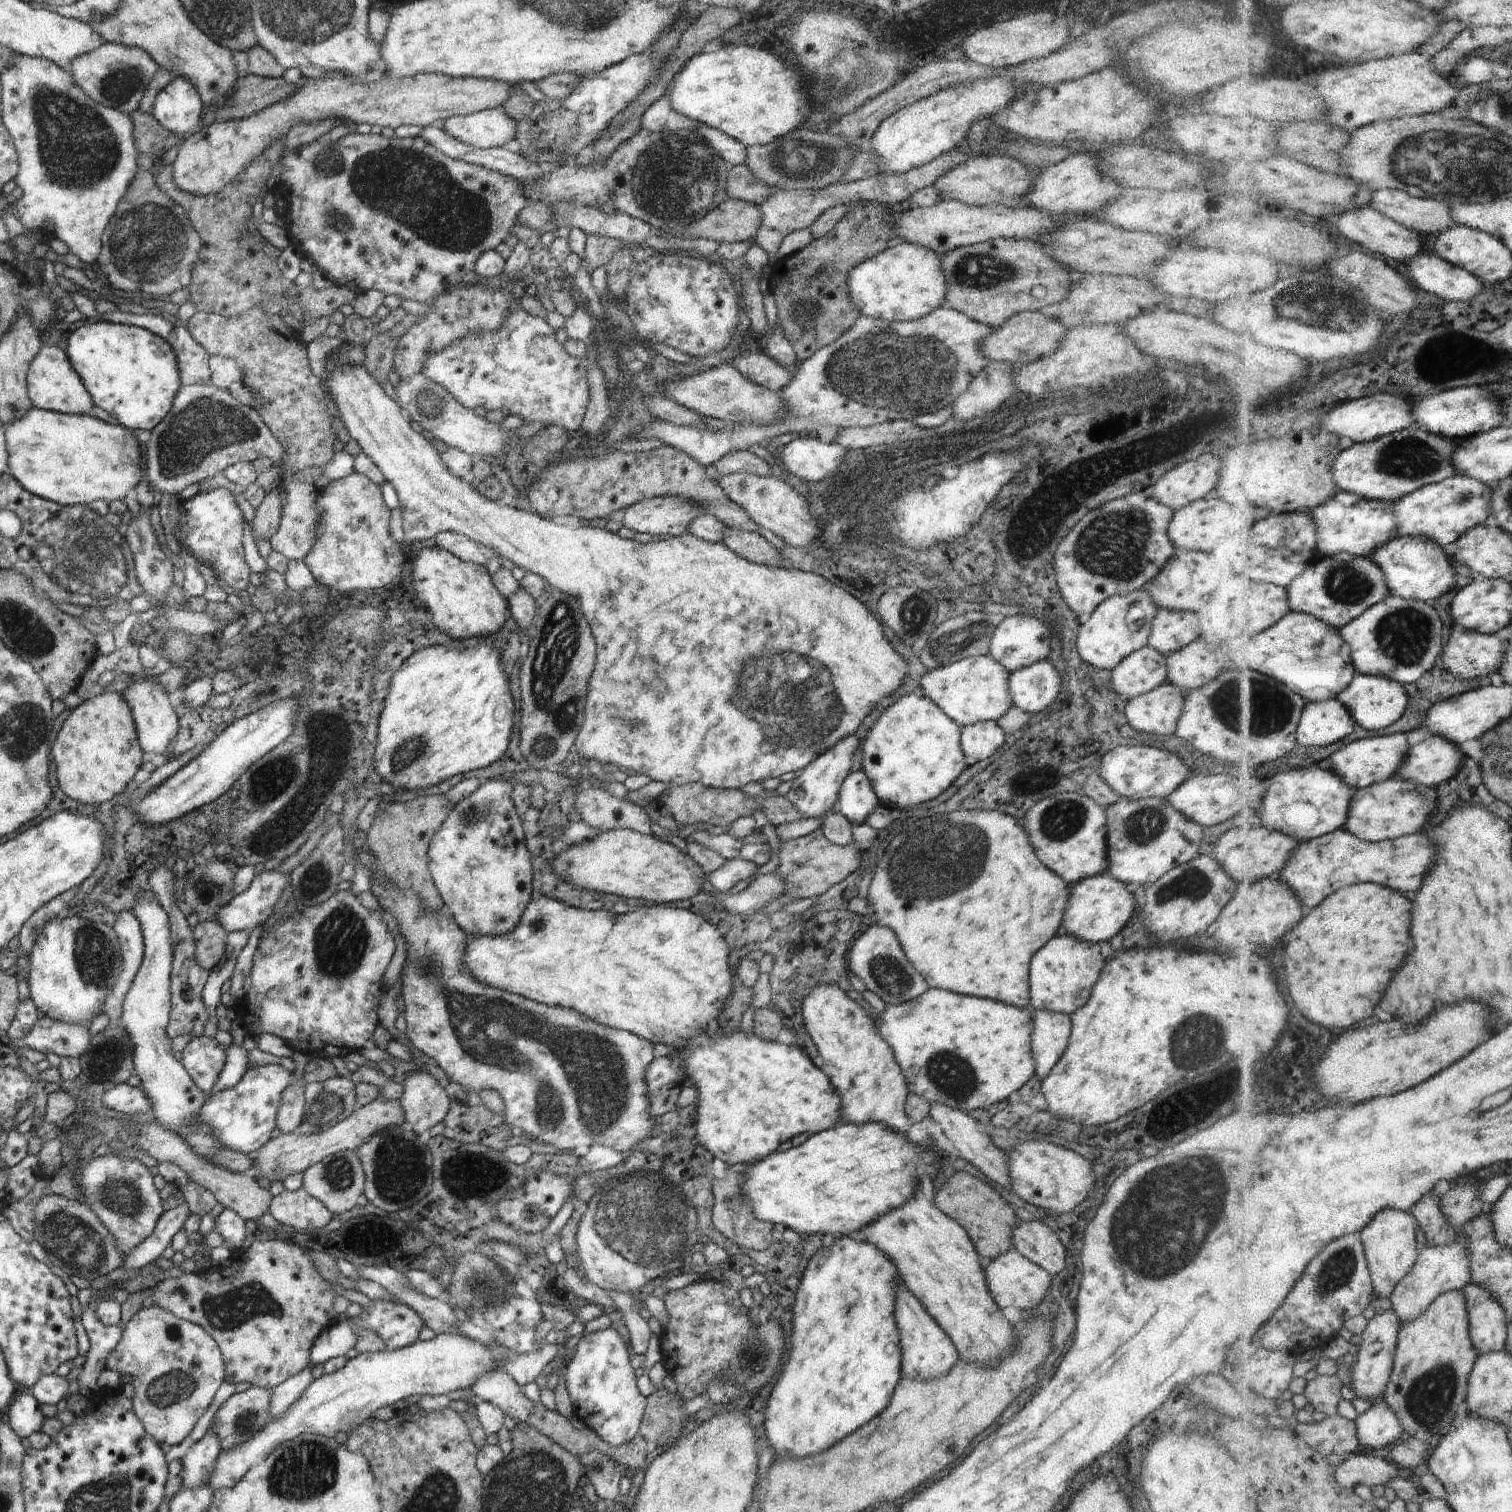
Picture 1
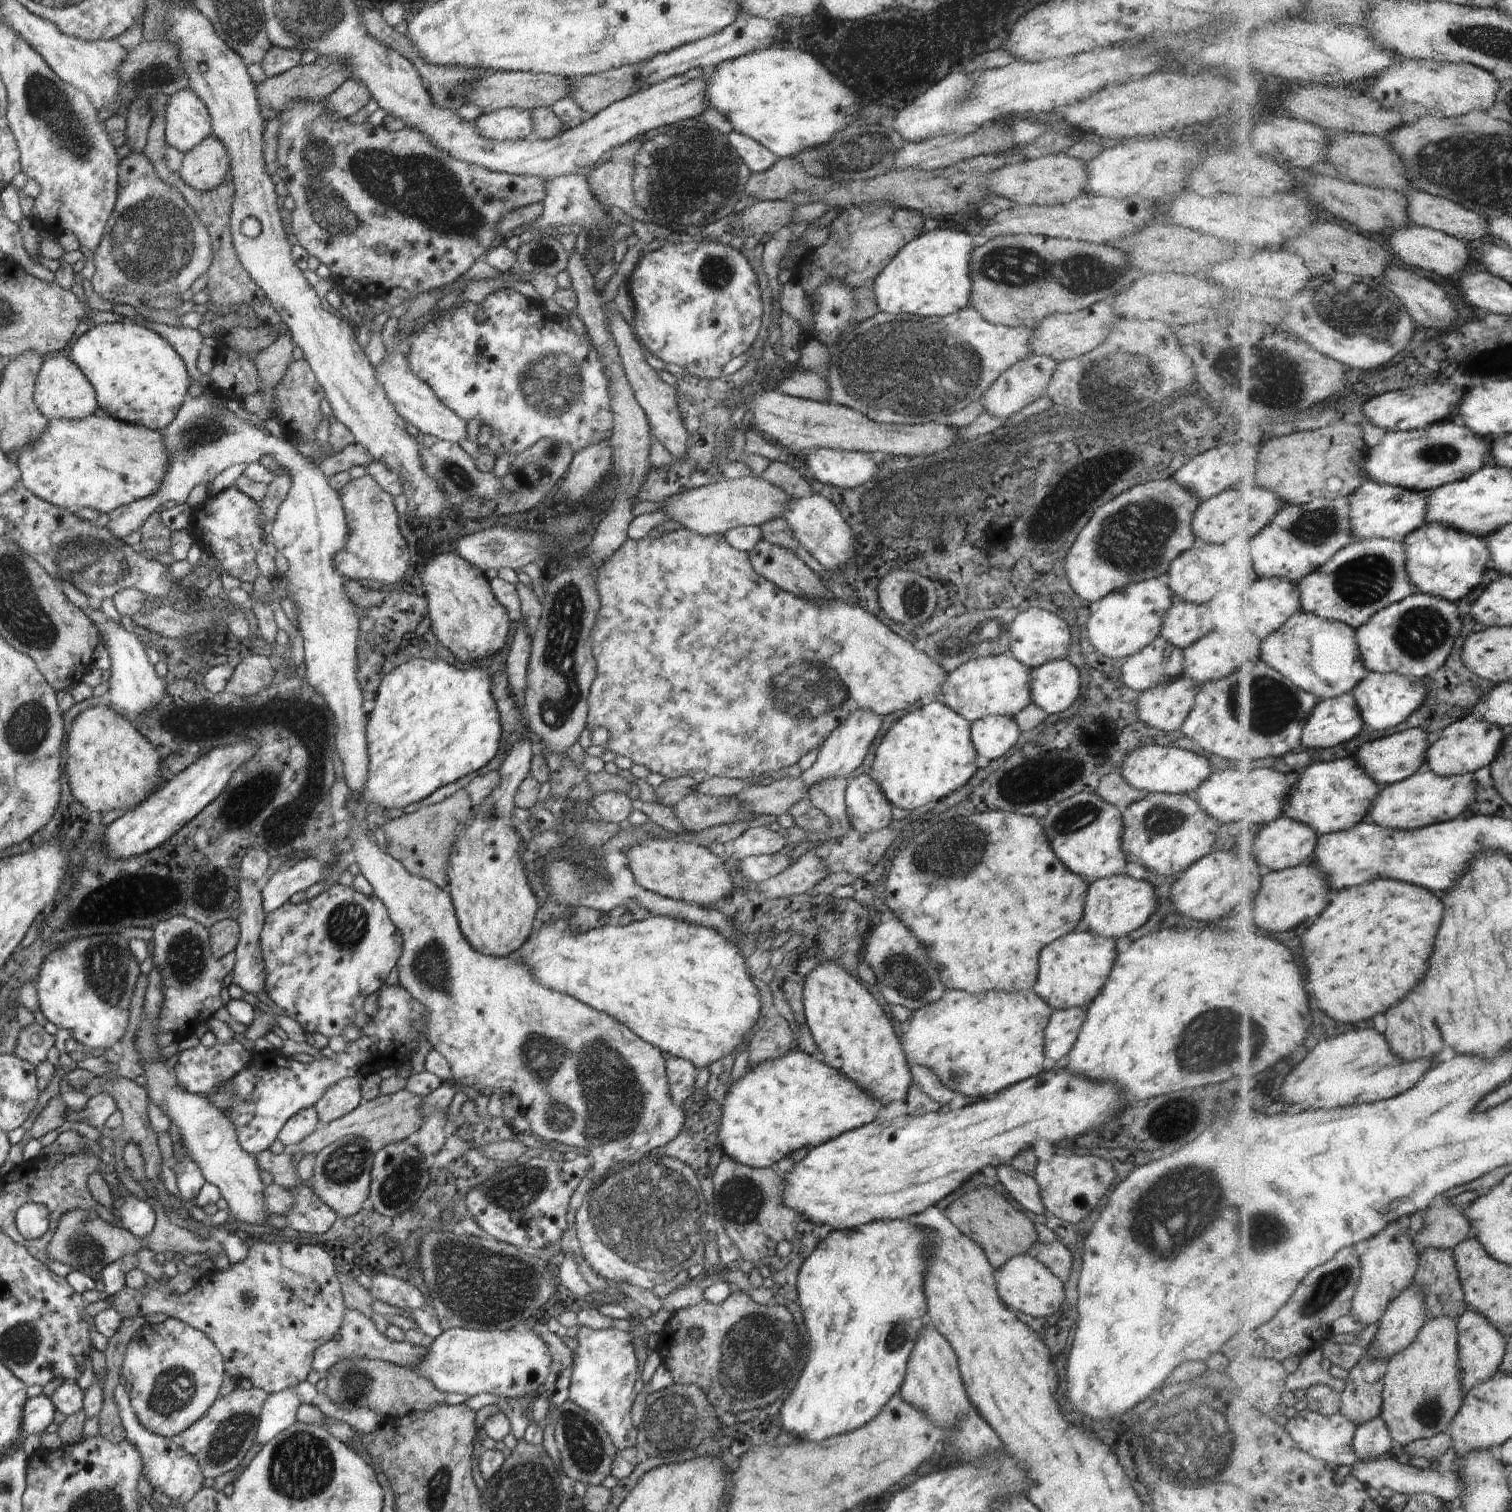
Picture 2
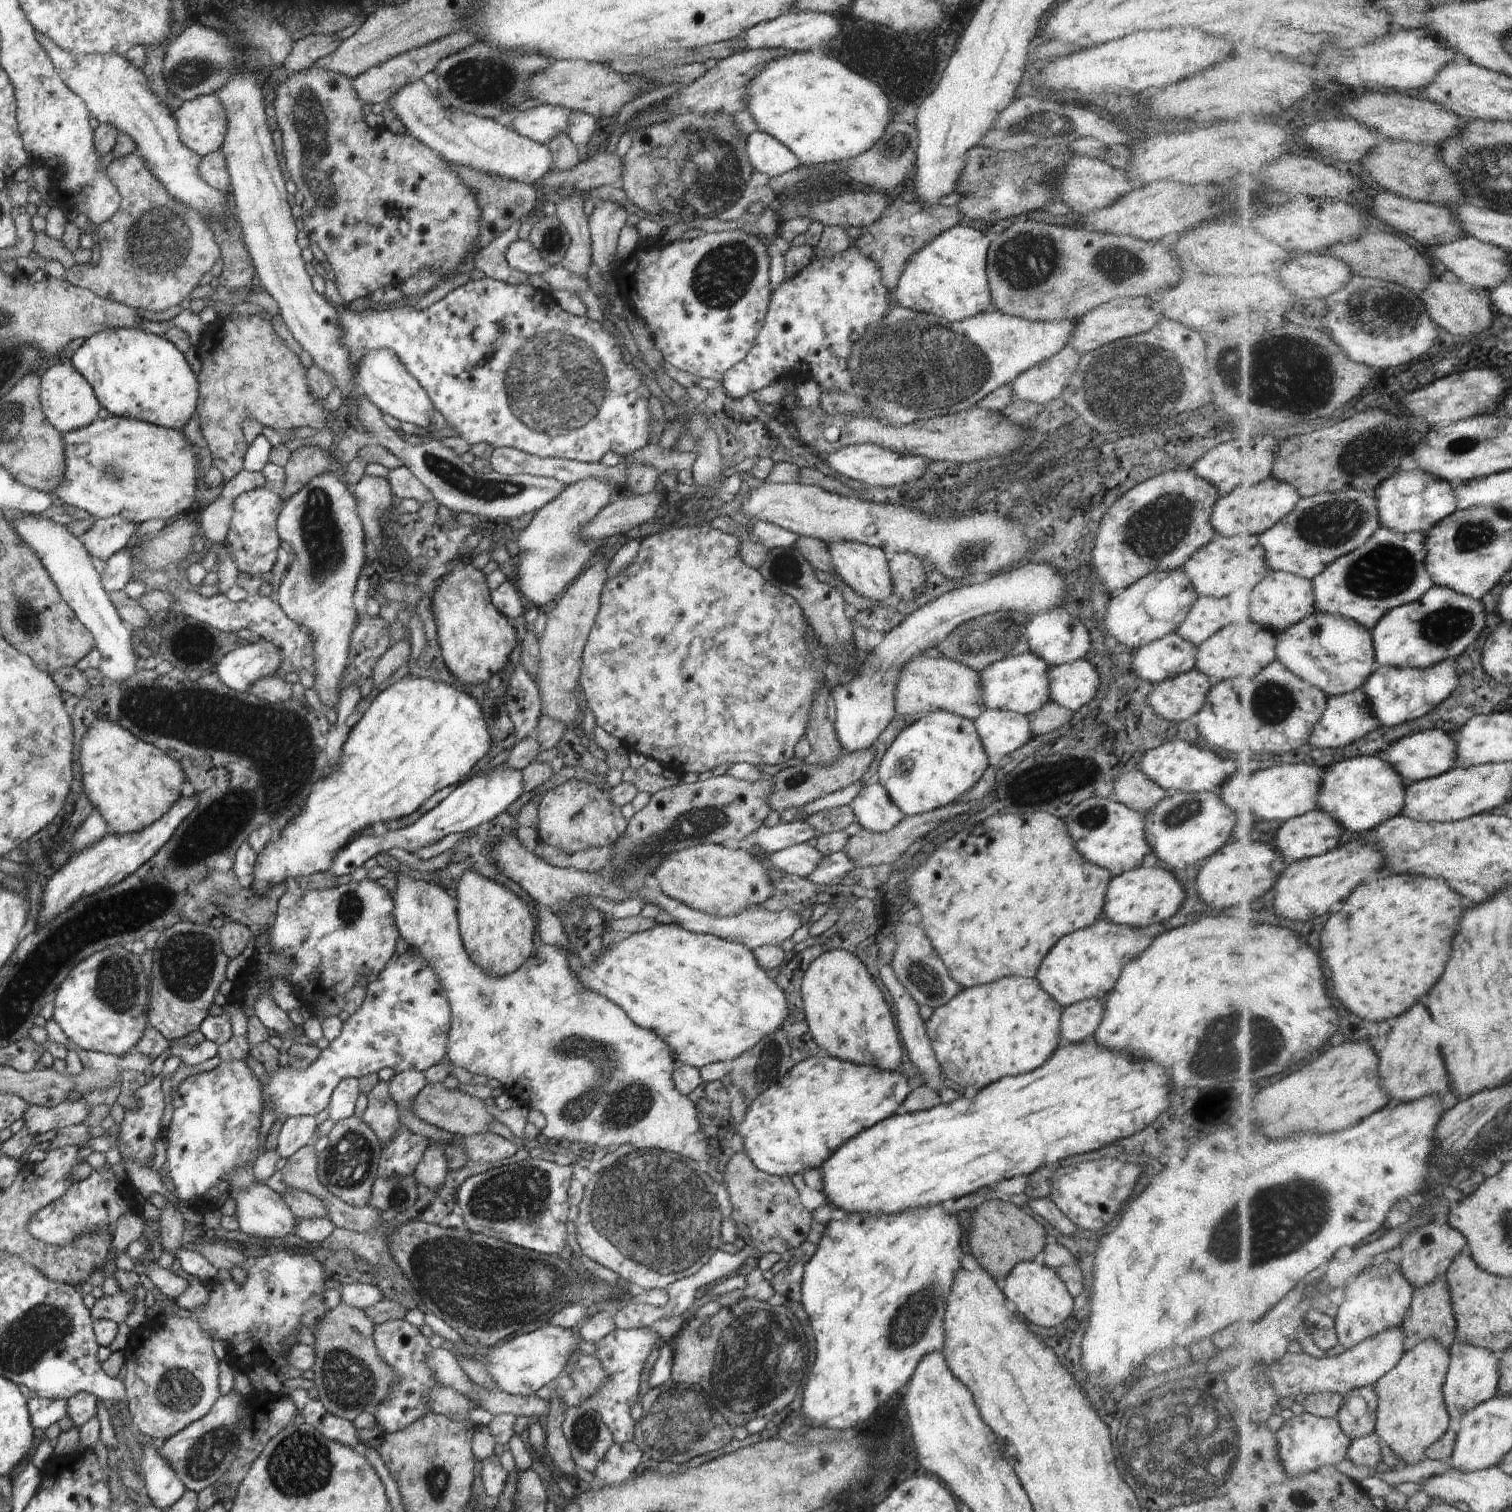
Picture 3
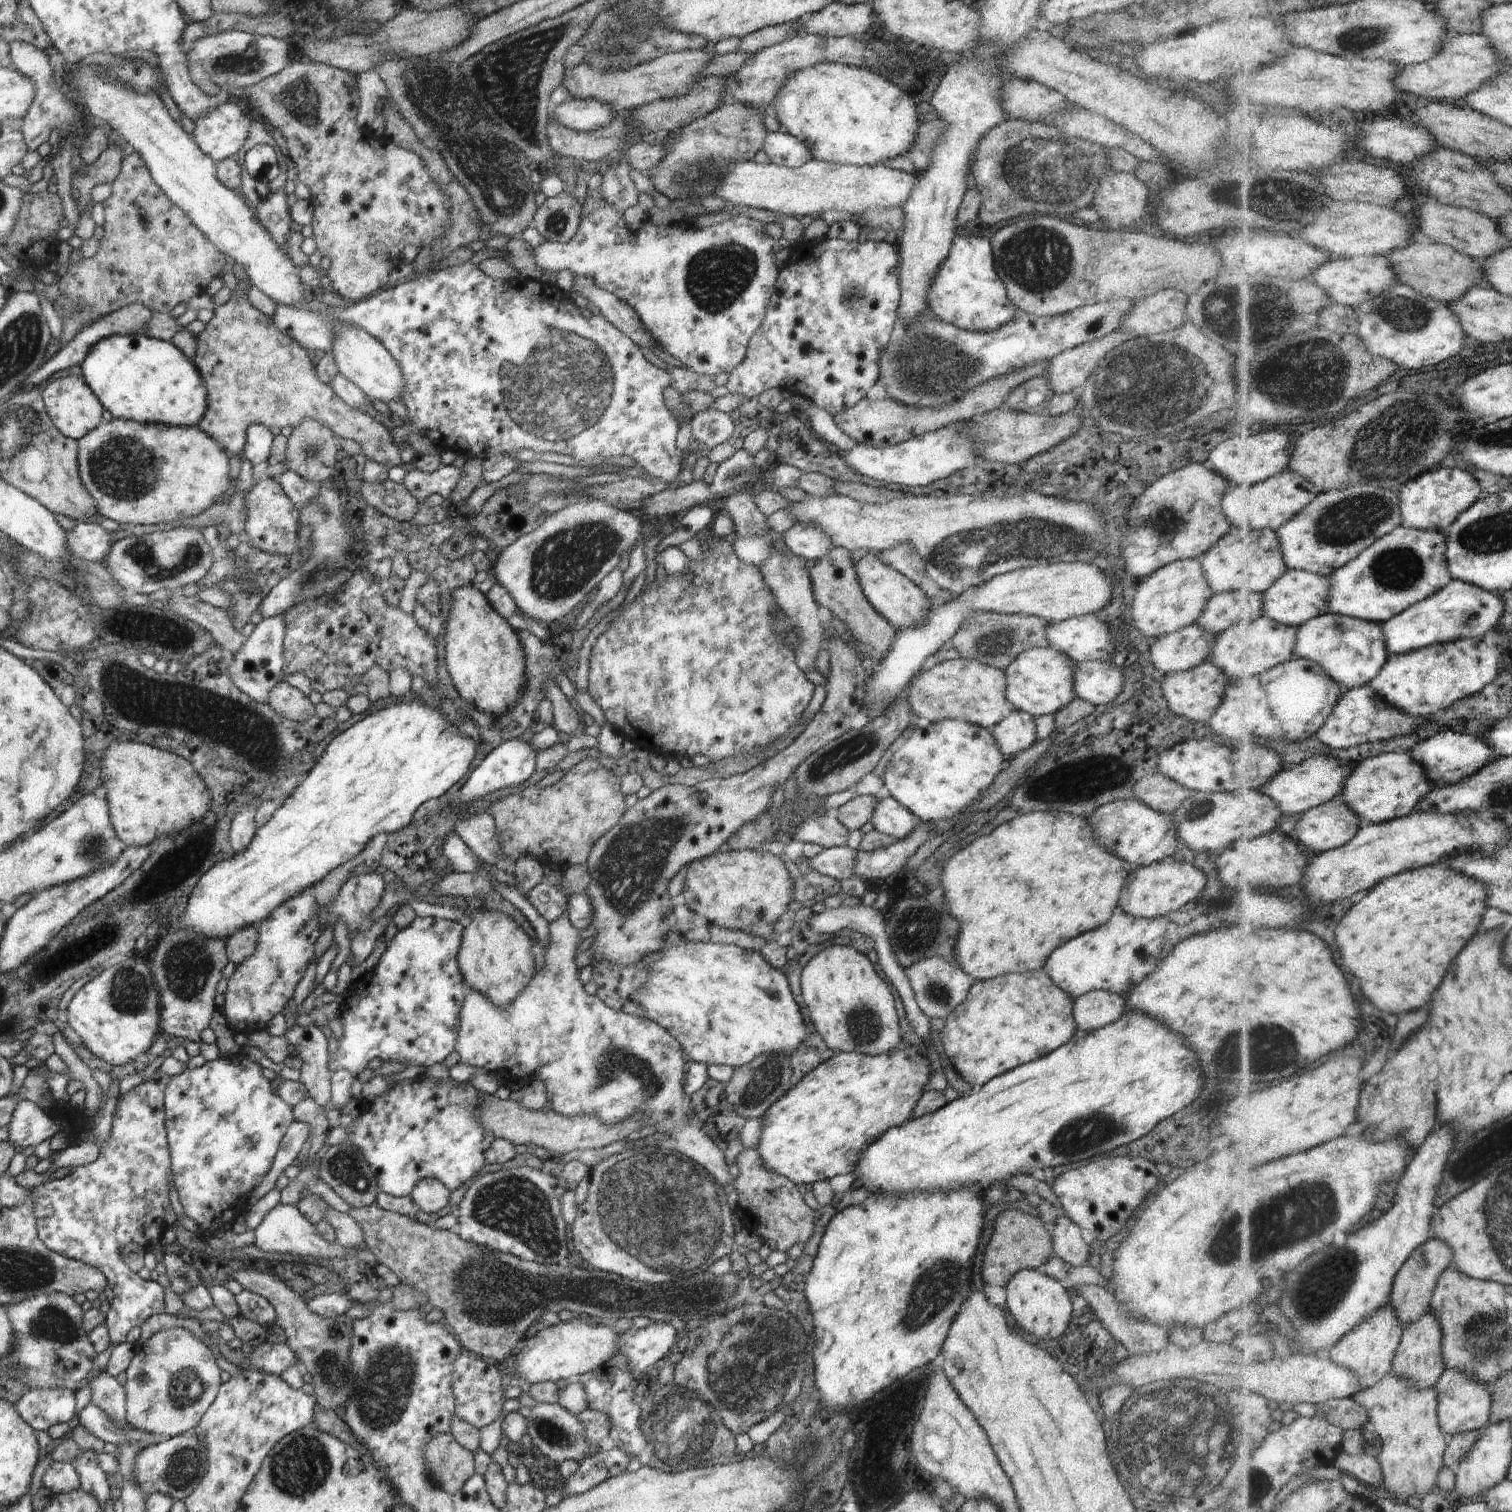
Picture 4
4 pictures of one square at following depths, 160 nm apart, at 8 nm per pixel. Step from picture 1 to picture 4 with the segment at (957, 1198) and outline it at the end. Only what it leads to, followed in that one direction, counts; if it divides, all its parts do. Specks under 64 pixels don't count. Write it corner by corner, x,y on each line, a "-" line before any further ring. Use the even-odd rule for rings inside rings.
1004,1210
994,1222
994,1230
984,1253
982,1278
988,1287
1006,1287
1020,1270
1038,1269
1053,1255
1050,1229
1038,1217
1020,1210

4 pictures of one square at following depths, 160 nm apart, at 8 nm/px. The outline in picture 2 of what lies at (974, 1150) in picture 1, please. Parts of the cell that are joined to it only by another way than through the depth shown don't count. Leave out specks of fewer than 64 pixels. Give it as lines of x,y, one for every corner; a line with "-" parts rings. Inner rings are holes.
910,1063
908,1066
913,1081
918,1084
922,1092
925,1092
932,1100
940,1103
941,1106
943,1104
950,1104
950,1102
954,1102
954,1106
964,1106
964,1104
968,1104
968,1097
962,1098
961,1094
953,1090
948,1090
948,1088
938,1080
938,1076
934,1076
934,1072
928,1067
914,1063
-
1010,1164
999,1165
996,1168
998,1172
999,1182
1010,1192
1010,1194
1019,1202
1020,1206
1034,1212
1034,1214
1044,1214
1048,1216
1046,1207
1042,1204
1040,1198
1039,1186
1030,1175
1018,1172

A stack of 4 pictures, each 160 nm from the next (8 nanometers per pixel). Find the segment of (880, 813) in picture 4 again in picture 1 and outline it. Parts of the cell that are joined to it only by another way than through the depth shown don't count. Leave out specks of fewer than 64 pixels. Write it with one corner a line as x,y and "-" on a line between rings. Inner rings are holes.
858,770
851,771
842,782
836,807
838,812
853,825
865,824
866,816
870,816
881,804
866,774

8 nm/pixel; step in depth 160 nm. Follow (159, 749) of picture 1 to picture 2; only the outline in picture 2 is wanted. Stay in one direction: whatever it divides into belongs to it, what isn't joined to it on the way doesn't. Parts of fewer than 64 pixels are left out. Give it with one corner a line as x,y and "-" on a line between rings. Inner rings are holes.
60,581
59,584
68,600
86,613
87,617
97,626
102,645
105,645
110,656
108,692
111,696
111,703
126,711
136,724
140,723
139,718
155,707
165,693
164,678
156,675
154,665
148,661
146,647
140,643
141,641
134,633
126,631
120,623
109,620
100,606
93,605
88,595
72,585
70,581

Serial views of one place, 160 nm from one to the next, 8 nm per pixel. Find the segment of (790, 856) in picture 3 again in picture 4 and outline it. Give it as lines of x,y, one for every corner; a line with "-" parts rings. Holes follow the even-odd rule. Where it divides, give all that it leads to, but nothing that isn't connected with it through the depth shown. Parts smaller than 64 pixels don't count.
851,847
824,849
809,860
809,865
820,874
847,881
855,876
855,862
858,850

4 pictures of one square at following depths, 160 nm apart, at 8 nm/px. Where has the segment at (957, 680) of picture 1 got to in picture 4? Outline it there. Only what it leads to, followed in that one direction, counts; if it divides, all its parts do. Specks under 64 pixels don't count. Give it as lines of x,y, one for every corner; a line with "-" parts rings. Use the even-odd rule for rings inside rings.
1034,647
1021,652
1003,670
1007,699
1016,710
1030,713
1033,717
1054,714
1077,698
1073,685
1076,665
1076,661
1054,647

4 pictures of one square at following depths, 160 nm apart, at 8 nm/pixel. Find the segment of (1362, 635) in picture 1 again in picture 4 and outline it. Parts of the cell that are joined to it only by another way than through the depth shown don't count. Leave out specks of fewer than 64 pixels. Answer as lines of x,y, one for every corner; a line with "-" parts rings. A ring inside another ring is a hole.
1454,580
1440,592
1381,625
1385,628
1389,654
1398,656
1420,652
1422,648
1432,648
1434,644
1452,644
1458,640
1482,640
1497,628
1504,614
1506,602
1498,594
1463,580

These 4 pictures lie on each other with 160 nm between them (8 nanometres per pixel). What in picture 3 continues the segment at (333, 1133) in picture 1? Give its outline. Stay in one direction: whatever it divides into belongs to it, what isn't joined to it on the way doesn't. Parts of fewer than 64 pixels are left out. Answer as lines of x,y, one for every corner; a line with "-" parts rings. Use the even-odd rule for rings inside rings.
426,1083
426,1086
415,1098
413,1111
415,1115
436,1128
442,1128
460,1137
469,1137
475,1134
487,1133
492,1126
492,1121
496,1120
487,1109
485,1100
464,1093
459,1088
449,1089
443,1083

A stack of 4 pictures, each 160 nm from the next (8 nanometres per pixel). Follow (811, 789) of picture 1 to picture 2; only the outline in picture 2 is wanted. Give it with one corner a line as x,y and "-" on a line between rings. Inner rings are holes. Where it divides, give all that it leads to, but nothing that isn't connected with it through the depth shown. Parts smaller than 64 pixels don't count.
862,709
850,711
849,715
827,736
813,765
801,774
807,790
813,787
814,783
821,783
821,780
830,777
847,779
849,774
852,774
864,762
872,740
876,738
881,725
882,717
874,711
863,711

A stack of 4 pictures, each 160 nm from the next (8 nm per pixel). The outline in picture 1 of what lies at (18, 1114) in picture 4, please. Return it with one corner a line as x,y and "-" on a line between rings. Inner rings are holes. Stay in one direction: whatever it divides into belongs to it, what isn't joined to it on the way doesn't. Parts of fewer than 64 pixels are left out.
118,1084
116,1088
108,1090
104,1096
98,1098
106,1108
122,1114
148,1114
152,1117
152,1106
146,1098
146,1094
140,1087
132,1087
130,1084

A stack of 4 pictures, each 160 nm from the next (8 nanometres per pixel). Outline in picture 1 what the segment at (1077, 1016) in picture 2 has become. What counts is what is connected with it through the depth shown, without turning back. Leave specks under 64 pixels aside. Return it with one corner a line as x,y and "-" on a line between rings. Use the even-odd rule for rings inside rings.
1026,1006
1032,1024
1031,1058
1035,1074
1040,1080
1046,1078
1054,1064
1062,1057
1071,1034
1071,1016
1058,1012
1037,1010

